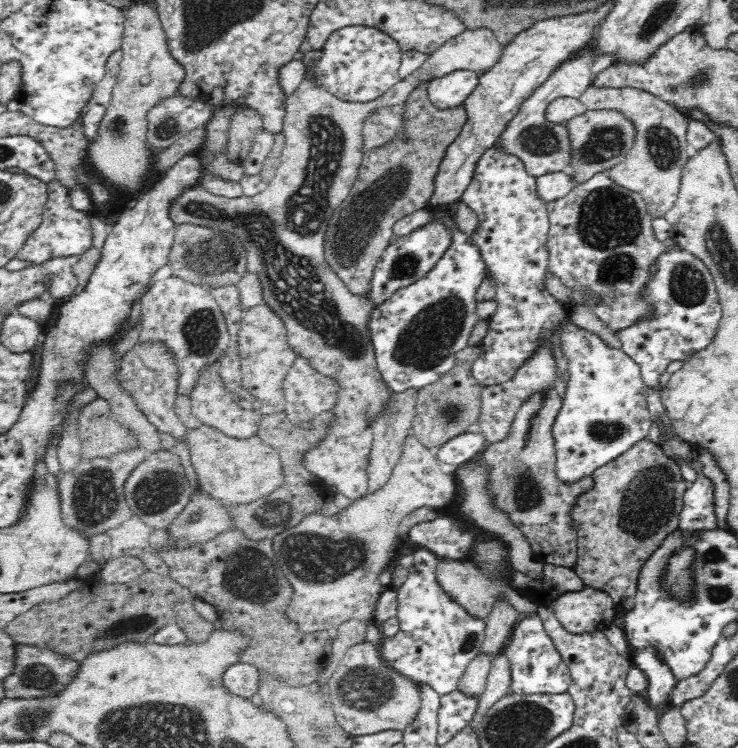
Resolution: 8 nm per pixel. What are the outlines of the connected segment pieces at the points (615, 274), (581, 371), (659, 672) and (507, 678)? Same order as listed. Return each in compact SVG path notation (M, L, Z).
M597 172L593 174L588 180L579 182L576 186L573 186L570 192L560 199L549 200L546 204L548 207L547 213L549 214L549 230L547 235L547 250L549 252L549 268L548 270L554 271L563 284L572 291L572 299L579 305L589 305L586 301L586 296L590 292L594 292L599 296L600 305L590 306L592 312L596 313L596 316L600 317L612 332L616 332L625 326L631 325L638 318L643 317L644 314L648 314L649 306L642 301L641 290L644 290L645 282L649 276L653 260L658 255L662 254L665 250L668 250L672 244L674 244L672 238L660 243L656 241L654 232L652 231L653 217L649 215L645 200L633 190L618 186L605 172Z
M569 323L564 326L560 340L563 356L568 361L569 368L567 370L566 378L567 387L565 389L565 394L561 397L561 409L558 416L556 416L556 420L554 421L552 434L554 435L556 447L556 474L564 482L574 482L581 476L591 475L592 472L599 469L600 466L604 466L607 462L619 457L623 452L631 449L636 442L644 441L645 436L648 436L648 430L650 430L650 426L652 426L652 419L654 419L654 416L653 414L650 414L648 406L646 405L646 388L641 379L641 369L639 368L639 365L621 348L613 349L612 347L609 347L603 339L599 337L599 335L591 333L589 330L578 328L577 326Z
M646 645L636 650L632 663L647 676L648 686L644 693L648 706L657 707L670 703L669 696L678 684L674 671L656 645Z
M503 653L492 659L484 694L478 699L477 710L468 723L474 730L482 722L482 716L488 712L489 707L494 706L499 698L510 693L512 675L509 657Z

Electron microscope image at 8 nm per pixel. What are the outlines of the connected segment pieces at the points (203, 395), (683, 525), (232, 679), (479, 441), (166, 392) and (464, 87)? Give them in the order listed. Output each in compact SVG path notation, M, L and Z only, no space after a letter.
M217 365L209 367L204 371L195 389L189 394L188 397L194 415L202 421L202 424L213 426L215 429L234 438L247 439L256 435L262 414L258 410L243 410L242 407L238 405L238 400L240 400L239 396L225 390L223 381L217 371Z
M698 474L683 494L683 508L678 517L682 537L698 536L707 530L718 529L713 486L708 477Z
M238 663L230 666L224 672L224 686L232 691L236 696L248 699L258 694L258 682L260 682L262 672L258 667L248 663Z
M463 432L448 439L438 448L437 457L442 463L461 465L480 456L489 442L482 432Z
M152 342L146 345L134 345L134 348L120 360L119 378L122 379L123 385L132 395L132 400L145 414L145 417L157 428L159 433L170 433L176 437L176 440L186 440L185 430L187 428L180 422L173 407L177 397L175 391L177 367L172 355L165 352L164 346L160 342Z
M459 70L427 82L429 101L440 110L463 106L469 94L478 86L475 72Z

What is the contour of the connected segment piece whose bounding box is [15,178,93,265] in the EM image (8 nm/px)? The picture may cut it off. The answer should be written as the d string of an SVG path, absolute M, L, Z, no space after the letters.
M60 179L47 183L48 196L40 226L32 232L16 254L16 259L29 265L40 265L52 258L77 257L93 246L93 232L89 217L84 211L76 210L70 201L70 190Z

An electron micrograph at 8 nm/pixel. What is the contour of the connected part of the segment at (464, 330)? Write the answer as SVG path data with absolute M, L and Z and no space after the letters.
M451 202L427 210L415 210L401 218L393 227L396 236L404 236L424 226L440 223L449 233L449 244L432 270L428 271L418 282L414 282L415 284L398 290L388 300L374 305L367 316L366 324L376 356L377 373L380 374L388 390L402 392L410 387L420 388L440 380L455 366L455 354L468 346L471 332L479 321L476 312L479 302L476 294L482 281L488 276L488 272L479 246L470 235L466 235L456 225L455 217L458 209L458 202Z

